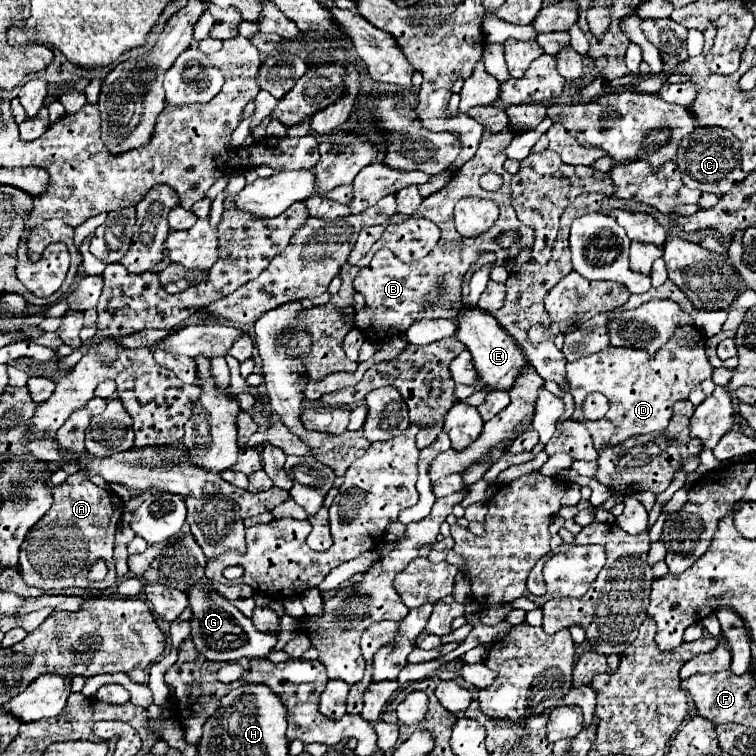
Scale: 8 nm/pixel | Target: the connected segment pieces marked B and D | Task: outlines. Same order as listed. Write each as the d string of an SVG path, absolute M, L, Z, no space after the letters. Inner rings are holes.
M434 195L422 201L422 207L418 211L420 215L432 219L442 235L438 245L422 259L422 261L412 261L412 263L398 263L398 259L388 253L388 251L378 251L372 261L360 269L353 281L355 290L366 297L366 309L355 314L354 324L370 341L380 341L386 335L392 333L404 333L412 321L424 319L424 317L444 317L452 319L454 313L460 307L460 283L468 267L476 261L478 253L482 251L494 251L502 259L514 257L520 247L532 245L534 241L534 231L530 227L520 225L516 219L516 213L510 205L510 199L500 199L500 217L496 219L496 225L476 237L462 237L456 233L454 219L448 217L448 205L434 205ZM514 231L518 235L518 243L510 249L502 249L496 243L496 237L500 233ZM436 283L444 285L444 289L436 289Z
M686 325L676 329L676 335L660 349L660 353L656 353L656 357L650 357L640 349L609 346L608 349L598 351L590 357L582 357L574 363L568 363L566 377L576 407L570 419L582 423L590 431L596 451L620 445L622 441L636 435L666 429L672 417L674 403L688 399L690 391L712 375L712 365L704 353L704 343L704 335L696 327ZM592 391L606 395L610 401L610 411L600 421L586 421L580 411L584 397ZM614 427L620 427L620 431L614 433Z

